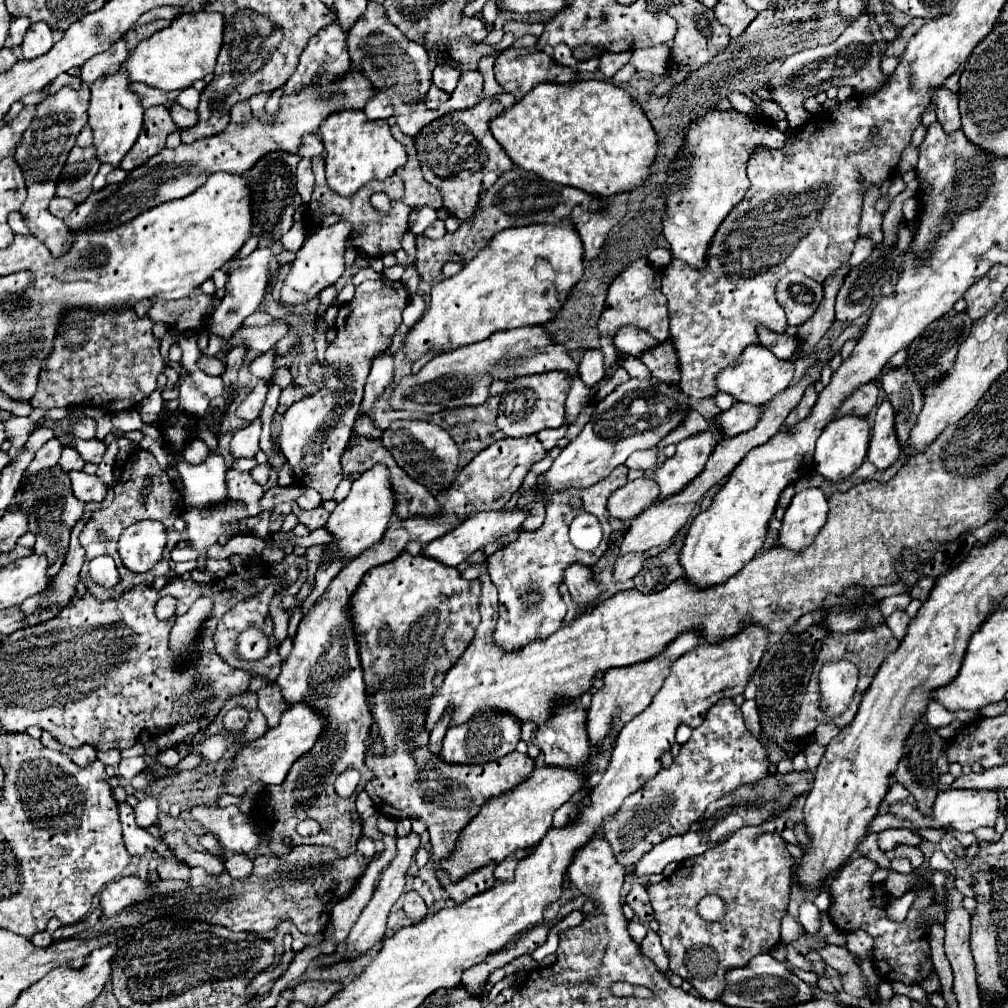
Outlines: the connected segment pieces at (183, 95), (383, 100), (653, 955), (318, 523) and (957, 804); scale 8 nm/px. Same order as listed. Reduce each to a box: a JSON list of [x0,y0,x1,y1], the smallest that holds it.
[[177,87,199,109],[363,93,393,121],[639,929,669,973],[295,507,329,531],[889,789,999,831]]

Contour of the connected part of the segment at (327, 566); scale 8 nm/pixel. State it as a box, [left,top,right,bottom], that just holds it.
[302,561,345,616]

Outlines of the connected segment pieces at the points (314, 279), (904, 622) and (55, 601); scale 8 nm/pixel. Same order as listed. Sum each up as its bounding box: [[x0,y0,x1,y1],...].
[[281,221,351,305],[885,611,909,641],[37,513,91,609]]

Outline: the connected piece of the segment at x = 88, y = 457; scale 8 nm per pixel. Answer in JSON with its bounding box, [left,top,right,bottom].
[67,439,107,463]

